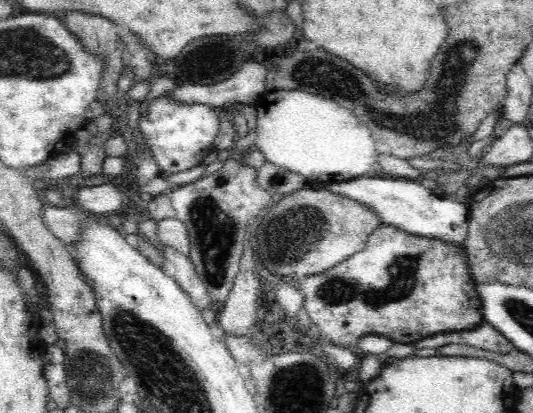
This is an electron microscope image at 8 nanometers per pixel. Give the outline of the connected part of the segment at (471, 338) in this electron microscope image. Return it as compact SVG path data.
M484 319L479 323L479 329L465 329L465 331L455 333L441 333L439 337L431 337L427 341L419 341L415 343L417 349L425 349L425 347L443 347L443 345L469 345L484 351L493 353L511 353L514 345L506 338L500 335L492 325L489 325Z

